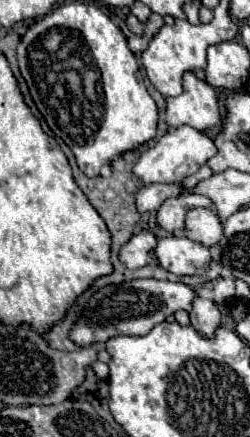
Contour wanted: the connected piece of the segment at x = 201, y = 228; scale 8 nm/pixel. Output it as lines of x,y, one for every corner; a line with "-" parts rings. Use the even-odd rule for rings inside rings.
192,208
186,216
184,236
206,246
216,246
224,236
224,226
212,208

